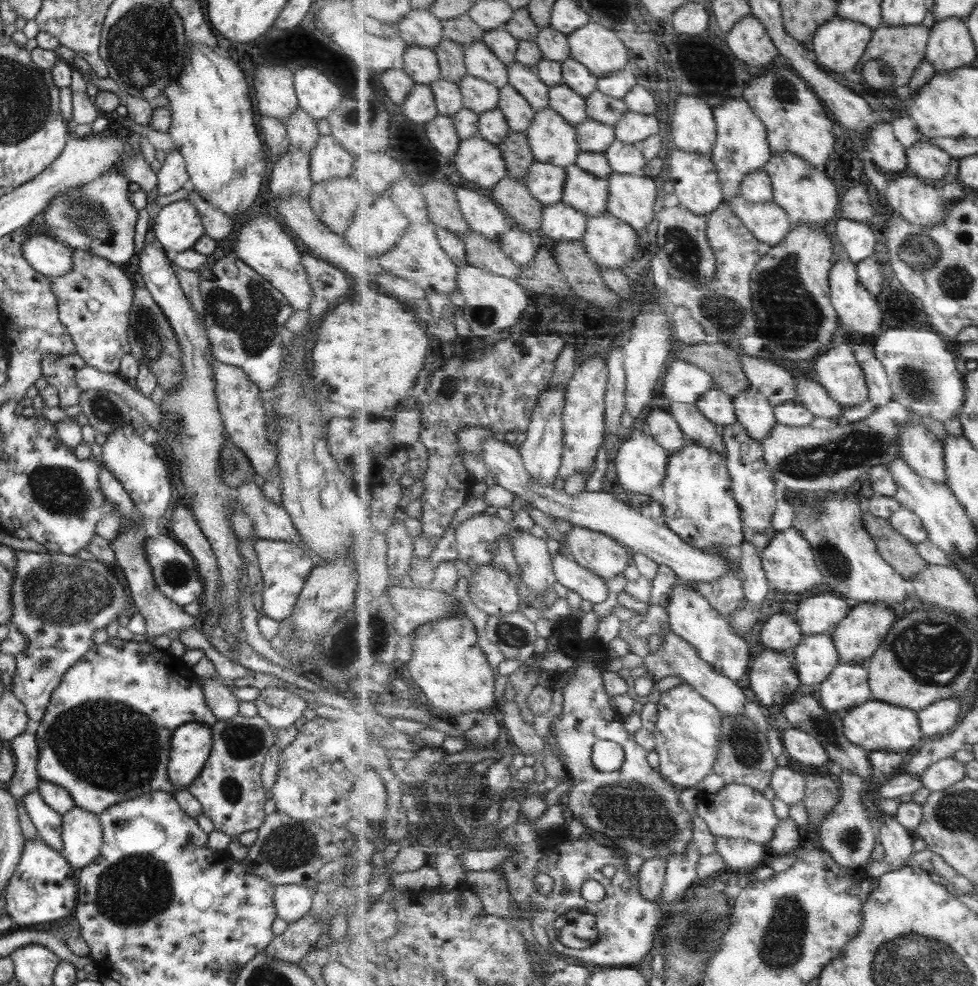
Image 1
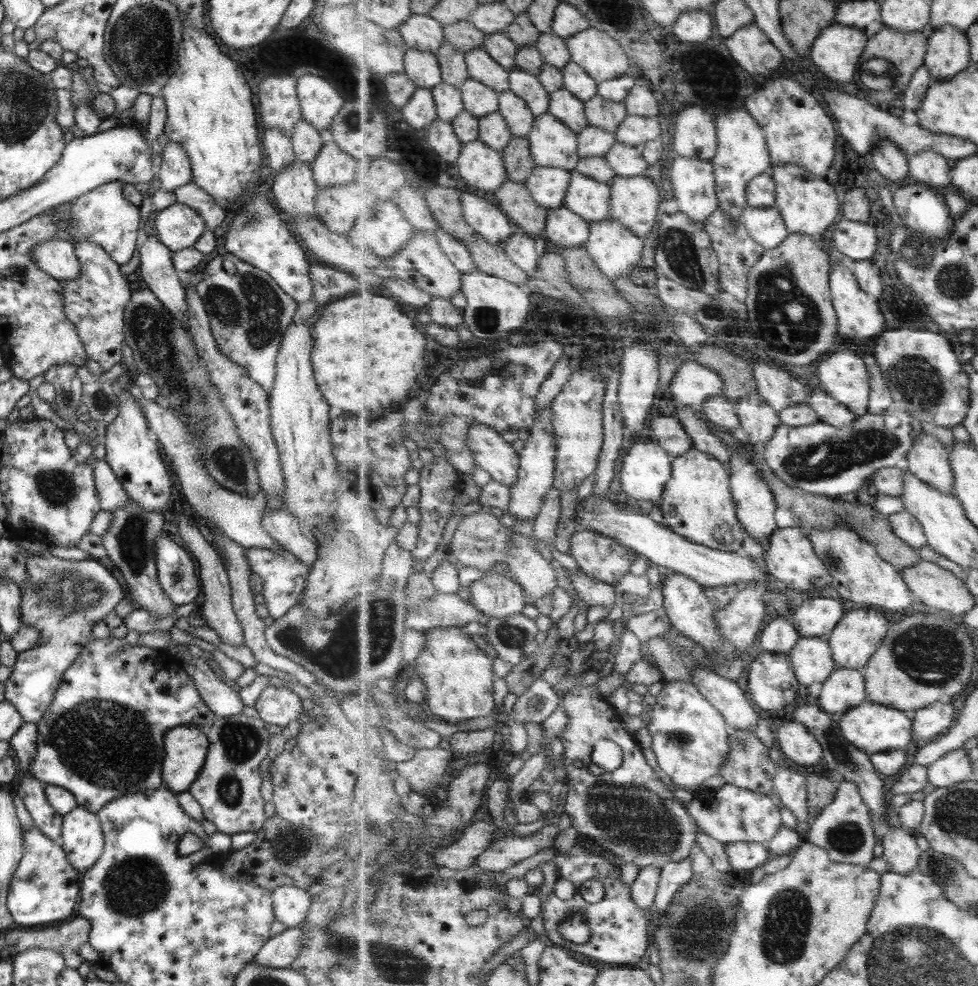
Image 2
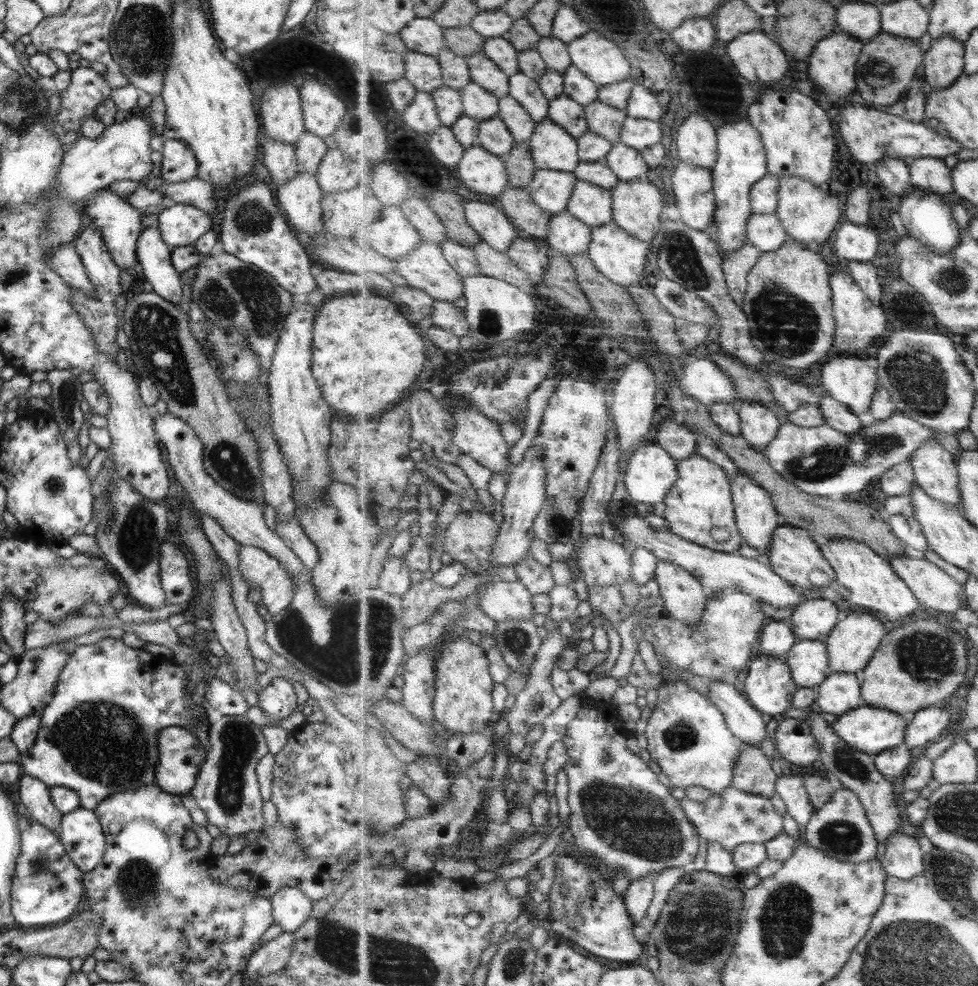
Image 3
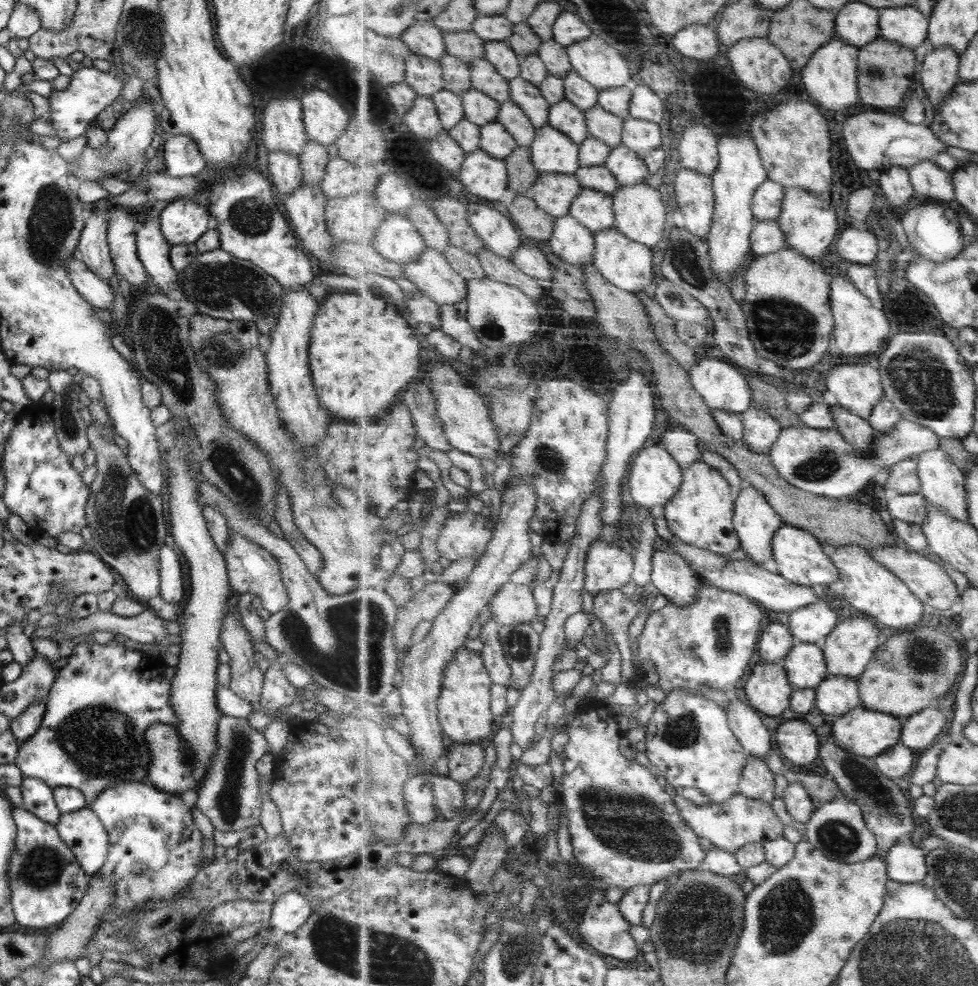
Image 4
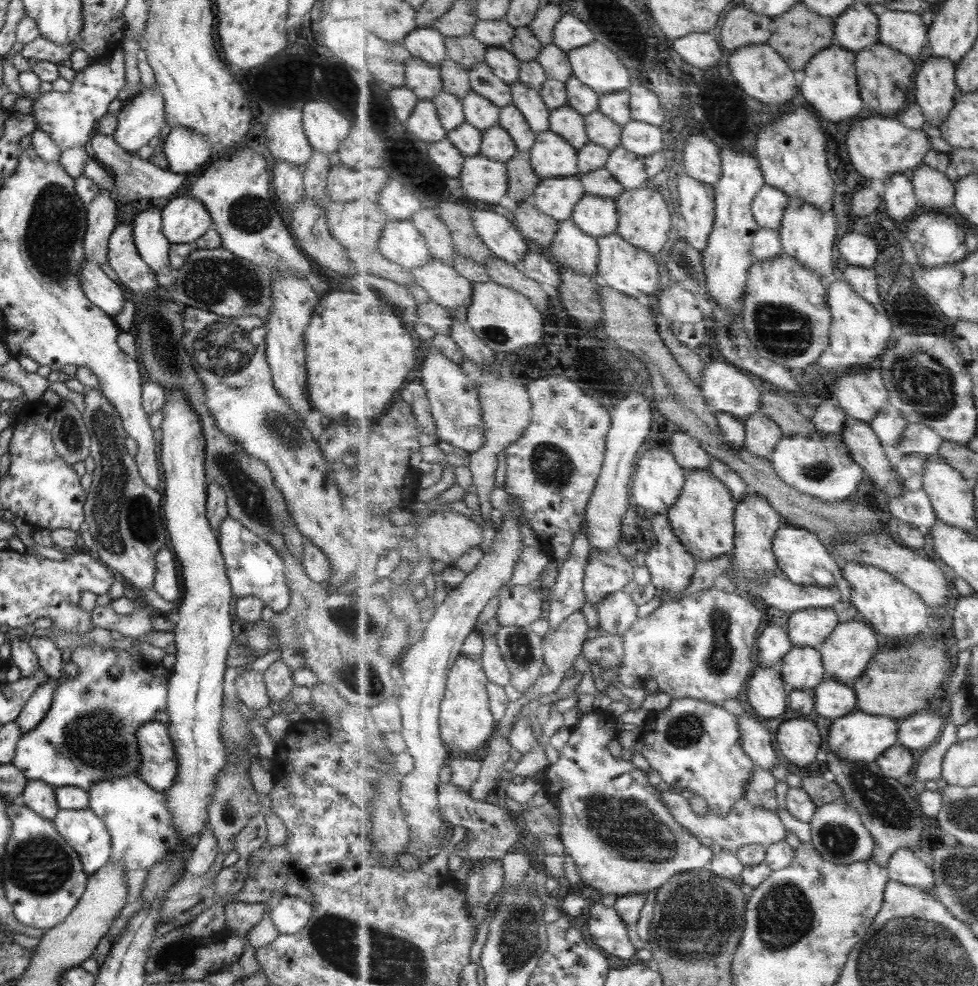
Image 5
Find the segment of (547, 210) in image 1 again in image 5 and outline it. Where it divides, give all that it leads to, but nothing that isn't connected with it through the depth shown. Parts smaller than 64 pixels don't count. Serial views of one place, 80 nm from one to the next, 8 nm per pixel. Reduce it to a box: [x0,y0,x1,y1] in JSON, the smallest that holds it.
[550,218,599,276]

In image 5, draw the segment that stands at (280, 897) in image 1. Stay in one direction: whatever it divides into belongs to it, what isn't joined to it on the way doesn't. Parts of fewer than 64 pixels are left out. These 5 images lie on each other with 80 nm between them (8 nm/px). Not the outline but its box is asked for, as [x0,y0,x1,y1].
[269,894,312,934]

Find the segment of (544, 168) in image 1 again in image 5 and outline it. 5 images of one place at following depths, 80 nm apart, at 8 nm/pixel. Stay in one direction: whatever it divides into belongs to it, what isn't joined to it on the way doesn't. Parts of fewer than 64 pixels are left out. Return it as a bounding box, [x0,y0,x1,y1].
[531,176,586,221]

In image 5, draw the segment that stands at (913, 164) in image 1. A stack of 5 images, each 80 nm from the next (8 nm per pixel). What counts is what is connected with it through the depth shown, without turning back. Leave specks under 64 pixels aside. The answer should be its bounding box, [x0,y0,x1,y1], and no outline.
[910,163,956,213]

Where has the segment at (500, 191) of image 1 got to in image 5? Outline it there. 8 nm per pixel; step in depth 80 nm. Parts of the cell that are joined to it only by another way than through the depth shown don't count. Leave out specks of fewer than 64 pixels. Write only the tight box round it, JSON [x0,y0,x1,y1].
[513,200,559,248]

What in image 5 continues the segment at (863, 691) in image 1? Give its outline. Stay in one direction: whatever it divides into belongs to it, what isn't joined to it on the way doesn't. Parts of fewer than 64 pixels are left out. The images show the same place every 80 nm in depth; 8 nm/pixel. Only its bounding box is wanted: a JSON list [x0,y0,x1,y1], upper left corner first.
[814,679,859,720]

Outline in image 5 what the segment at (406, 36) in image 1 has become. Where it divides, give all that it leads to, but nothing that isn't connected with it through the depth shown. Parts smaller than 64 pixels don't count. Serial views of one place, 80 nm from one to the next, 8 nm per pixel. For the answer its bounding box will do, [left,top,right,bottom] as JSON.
[402,26,449,68]

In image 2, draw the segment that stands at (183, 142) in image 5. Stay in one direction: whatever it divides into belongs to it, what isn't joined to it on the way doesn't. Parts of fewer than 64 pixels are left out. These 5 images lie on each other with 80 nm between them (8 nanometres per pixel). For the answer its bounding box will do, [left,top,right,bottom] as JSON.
[155,141,191,192]

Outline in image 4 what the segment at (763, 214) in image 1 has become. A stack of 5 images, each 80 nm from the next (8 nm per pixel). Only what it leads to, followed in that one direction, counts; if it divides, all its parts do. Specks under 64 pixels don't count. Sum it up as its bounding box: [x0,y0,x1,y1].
[752,219,786,256]

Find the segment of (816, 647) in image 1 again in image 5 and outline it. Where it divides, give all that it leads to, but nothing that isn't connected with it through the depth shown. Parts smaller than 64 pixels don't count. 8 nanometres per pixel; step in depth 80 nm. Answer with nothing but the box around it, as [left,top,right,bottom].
[778,645,827,690]

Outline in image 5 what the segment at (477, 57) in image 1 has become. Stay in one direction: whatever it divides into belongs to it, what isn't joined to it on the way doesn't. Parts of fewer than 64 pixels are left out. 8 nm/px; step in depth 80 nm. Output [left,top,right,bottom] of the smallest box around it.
[469,60,512,108]

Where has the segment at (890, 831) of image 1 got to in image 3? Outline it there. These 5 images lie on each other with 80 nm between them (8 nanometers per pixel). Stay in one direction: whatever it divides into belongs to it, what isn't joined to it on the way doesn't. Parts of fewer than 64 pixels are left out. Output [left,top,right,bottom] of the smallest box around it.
[879,833,924,879]

